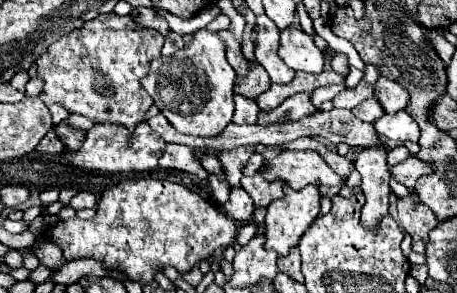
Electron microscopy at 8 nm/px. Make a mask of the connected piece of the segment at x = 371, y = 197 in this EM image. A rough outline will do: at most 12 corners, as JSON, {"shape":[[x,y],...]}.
{"shape":[[383,147],[355,159],[367,199],[361,221],[375,229],[389,207],[389,165]]}

